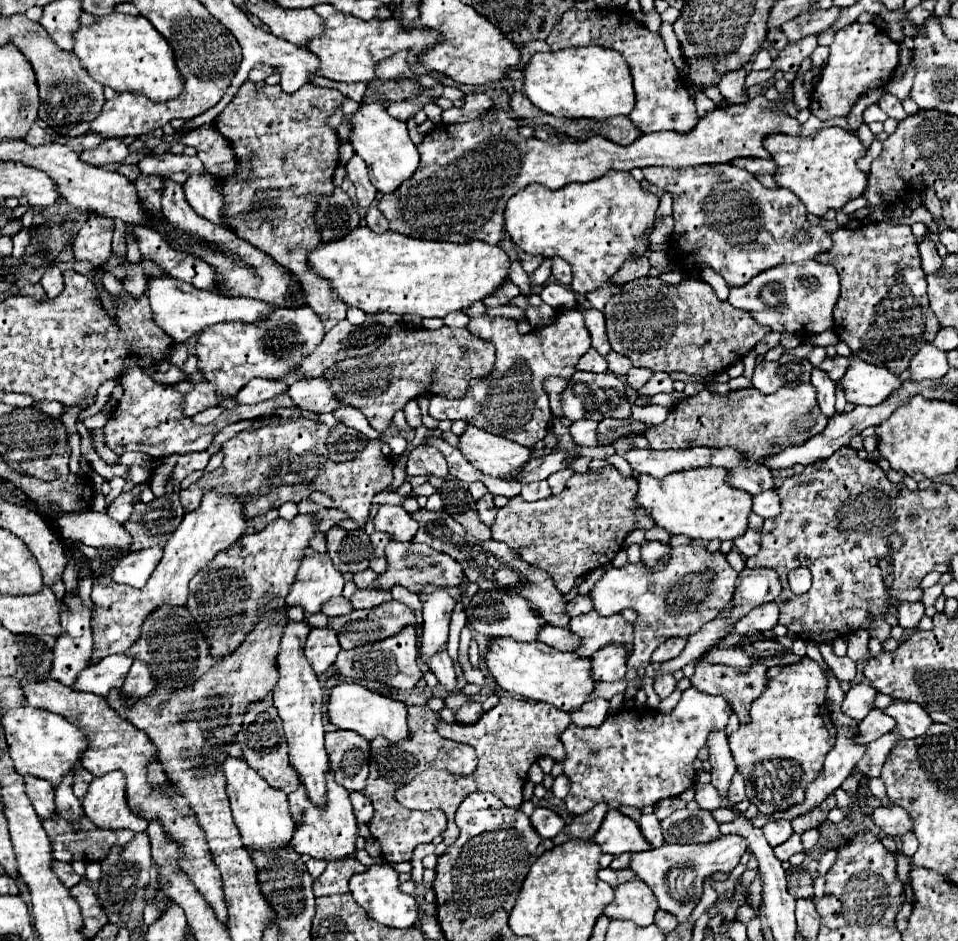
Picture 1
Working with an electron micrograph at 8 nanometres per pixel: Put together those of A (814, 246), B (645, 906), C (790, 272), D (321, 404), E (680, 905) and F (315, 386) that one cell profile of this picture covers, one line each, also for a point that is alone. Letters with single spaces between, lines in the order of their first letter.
A
B
C
D F
E

